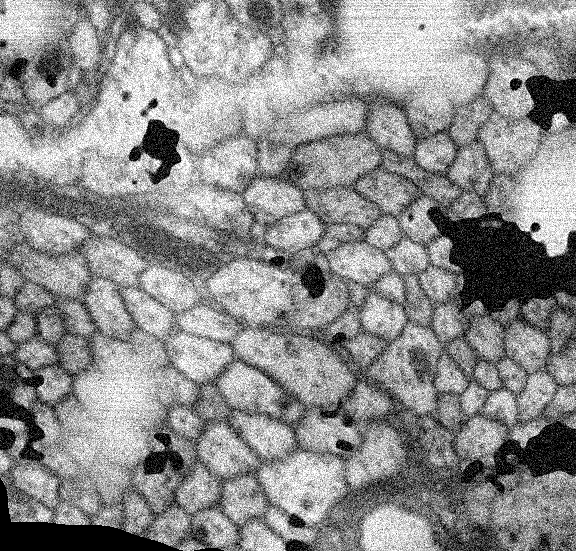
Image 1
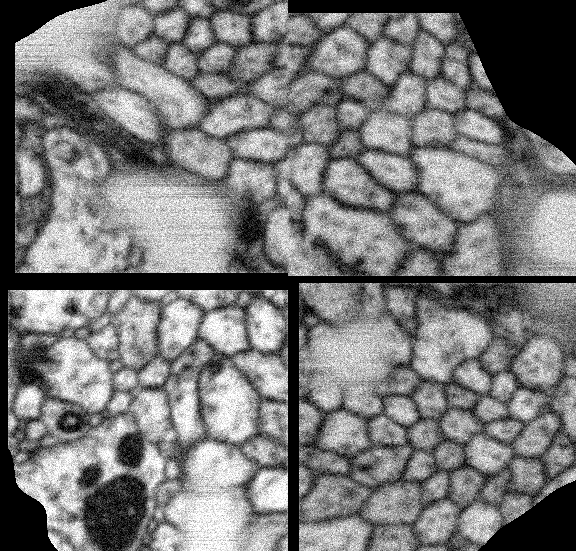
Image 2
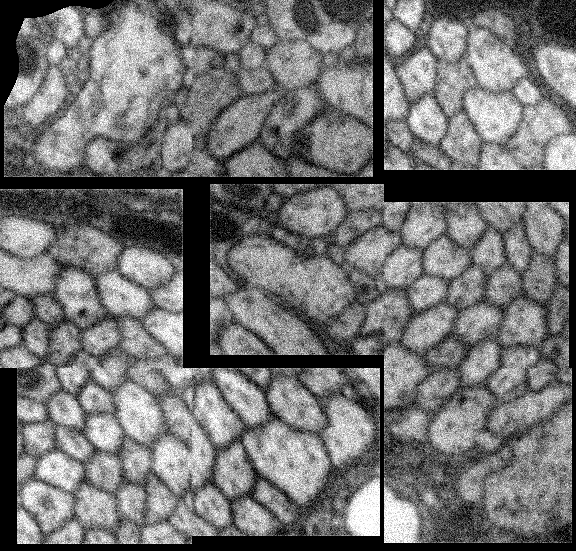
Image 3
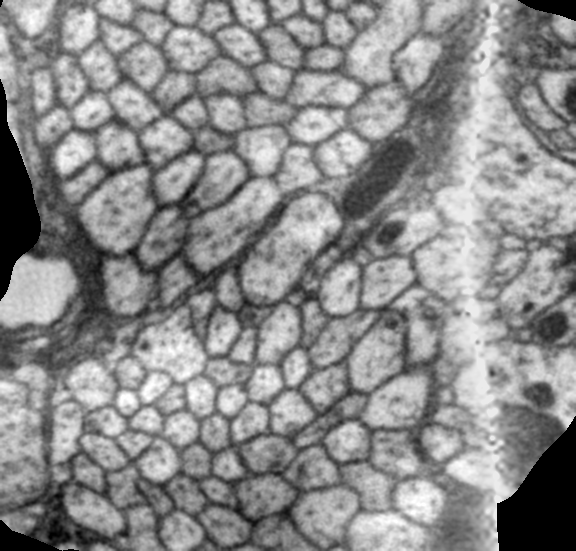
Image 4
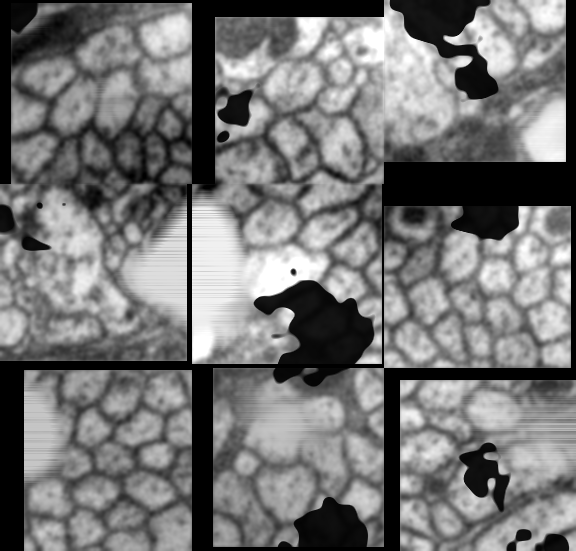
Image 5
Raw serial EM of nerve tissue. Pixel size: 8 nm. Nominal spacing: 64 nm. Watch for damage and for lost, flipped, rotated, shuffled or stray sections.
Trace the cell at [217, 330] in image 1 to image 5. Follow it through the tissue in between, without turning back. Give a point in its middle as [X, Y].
[18, 113]

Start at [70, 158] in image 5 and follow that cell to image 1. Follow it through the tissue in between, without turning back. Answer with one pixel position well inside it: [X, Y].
[150, 354]

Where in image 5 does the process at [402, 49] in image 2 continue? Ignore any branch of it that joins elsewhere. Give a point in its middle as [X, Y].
[430, 301]

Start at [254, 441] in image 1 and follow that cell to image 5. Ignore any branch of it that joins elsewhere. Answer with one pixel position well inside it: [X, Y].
[318, 234]

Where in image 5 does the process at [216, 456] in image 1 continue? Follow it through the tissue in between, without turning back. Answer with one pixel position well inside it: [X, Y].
[357, 249]

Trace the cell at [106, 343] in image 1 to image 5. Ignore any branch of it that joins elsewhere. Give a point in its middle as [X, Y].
[96, 154]

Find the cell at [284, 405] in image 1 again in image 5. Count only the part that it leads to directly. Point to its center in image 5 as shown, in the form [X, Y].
[347, 184]

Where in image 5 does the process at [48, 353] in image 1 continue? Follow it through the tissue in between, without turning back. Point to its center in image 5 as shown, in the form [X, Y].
[175, 179]

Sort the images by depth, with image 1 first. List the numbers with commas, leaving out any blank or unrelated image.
1, 2, 4, 3, 5

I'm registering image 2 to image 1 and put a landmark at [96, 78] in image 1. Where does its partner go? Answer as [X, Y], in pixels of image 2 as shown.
[34, 225]

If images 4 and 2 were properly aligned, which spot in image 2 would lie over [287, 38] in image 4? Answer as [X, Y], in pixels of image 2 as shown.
[231, 55]

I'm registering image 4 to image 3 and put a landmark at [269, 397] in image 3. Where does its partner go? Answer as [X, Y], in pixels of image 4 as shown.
[180, 202]

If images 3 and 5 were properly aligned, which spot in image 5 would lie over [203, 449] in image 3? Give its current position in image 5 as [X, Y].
[371, 274]

